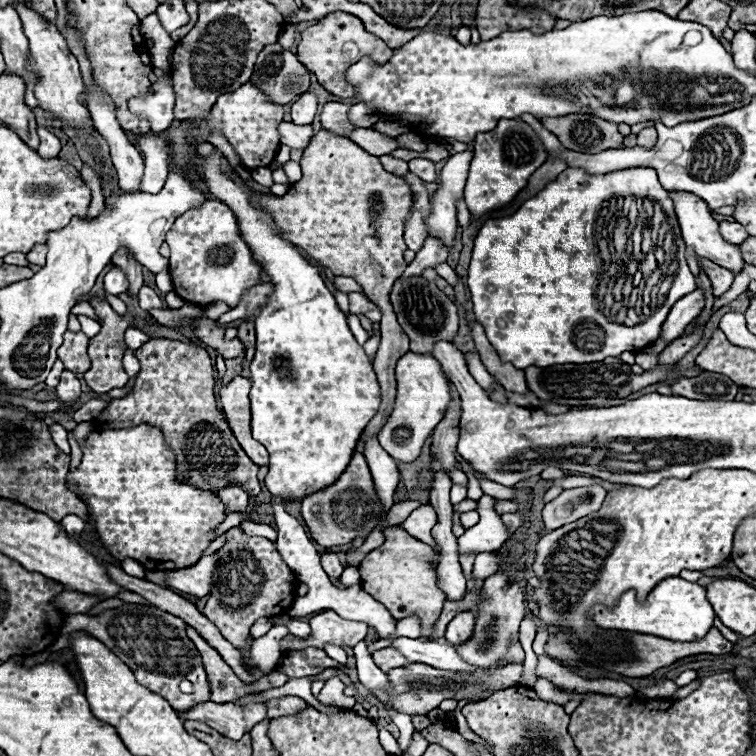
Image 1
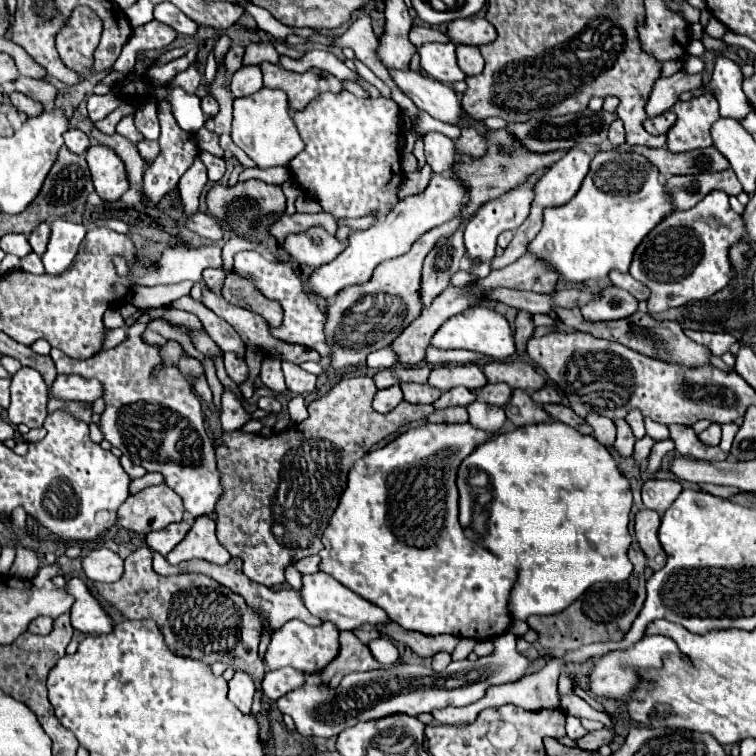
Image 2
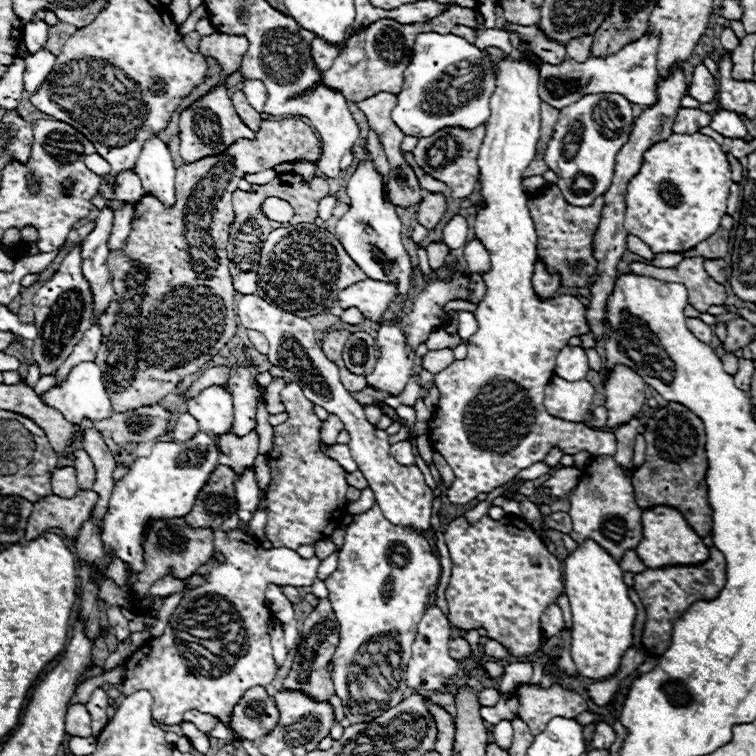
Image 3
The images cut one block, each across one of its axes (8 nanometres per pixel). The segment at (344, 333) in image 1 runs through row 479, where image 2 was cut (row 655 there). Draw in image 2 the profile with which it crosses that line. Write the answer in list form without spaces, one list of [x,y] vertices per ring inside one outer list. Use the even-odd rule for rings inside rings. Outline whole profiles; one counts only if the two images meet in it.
[[[292,620],[272,634],[264,662],[268,670],[290,666],[304,674],[316,674],[322,672],[338,656],[338,650],[340,650],[339,630],[332,622],[325,621],[320,626],[312,627],[300,620]]]

